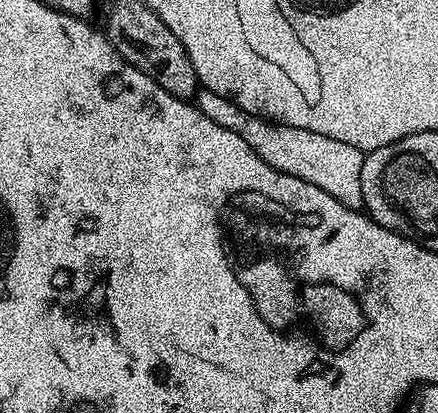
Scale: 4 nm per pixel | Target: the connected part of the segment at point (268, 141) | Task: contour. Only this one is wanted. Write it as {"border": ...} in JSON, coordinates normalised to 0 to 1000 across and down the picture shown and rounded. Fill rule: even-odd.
{"border":[[[457,211],[443,232],[450,264],[489,303],[507,303],[507,312],[525,312],[543,322],[626,409],[644,419],[662,419],[671,429],[689,429],[689,438],[708,438],[708,448],[726,448],[742,467],[753,467],[763,487],[781,487],[811,511],[831,499],[826,487],[826,400],[833,368],[808,361],[808,351],[790,351],[783,341],[763,341],[763,332],[735,332],[735,322],[708,322],[708,312],[671,312],[642,298],[621,298],[614,288],[591,288],[584,278],[562,274],[562,264],[543,264],[534,245],[516,245],[516,235],[498,235],[498,225],[479,225],[479,215]]]}

